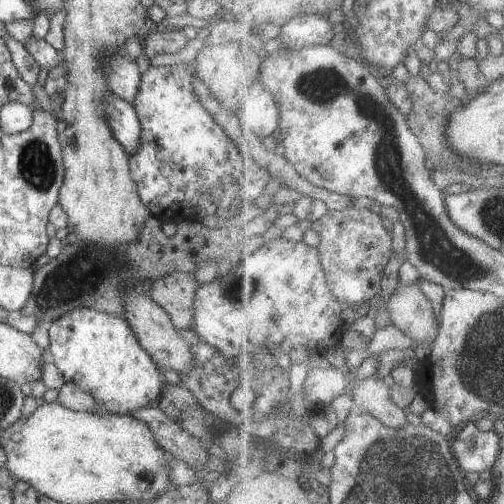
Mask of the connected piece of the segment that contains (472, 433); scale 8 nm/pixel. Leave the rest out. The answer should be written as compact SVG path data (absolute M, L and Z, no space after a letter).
M475 420L469 421L454 440L453 449L466 472L484 472L497 463L501 451L500 434L478 429Z

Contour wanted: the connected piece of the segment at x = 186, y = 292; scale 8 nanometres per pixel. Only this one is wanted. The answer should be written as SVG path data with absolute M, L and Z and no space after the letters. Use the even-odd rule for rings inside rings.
M172 271L152 283L149 295L166 311L176 329L186 330L193 325L195 313L193 302L198 285L193 273Z

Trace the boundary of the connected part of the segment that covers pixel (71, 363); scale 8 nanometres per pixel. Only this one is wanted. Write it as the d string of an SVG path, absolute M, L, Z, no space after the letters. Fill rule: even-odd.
M78 307L62 315L47 325L49 332L48 352L53 356L56 368L66 383L75 384L94 400L103 405L108 413L115 415L133 415L140 407L145 407L161 400L160 384L163 377L159 366L150 355L138 344L127 320L122 317L98 312L86 307Z

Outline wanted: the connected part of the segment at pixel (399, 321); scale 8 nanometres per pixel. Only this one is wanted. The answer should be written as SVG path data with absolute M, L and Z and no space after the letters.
M419 282L412 286L398 286L388 309L395 326L412 338L413 346L424 340L434 345L440 334L441 319L434 310L434 302Z

